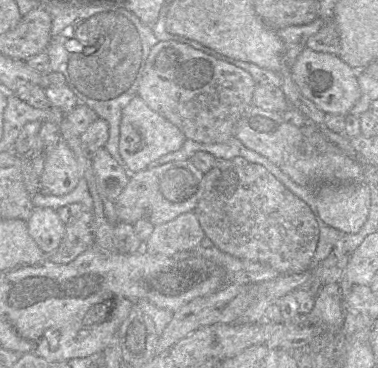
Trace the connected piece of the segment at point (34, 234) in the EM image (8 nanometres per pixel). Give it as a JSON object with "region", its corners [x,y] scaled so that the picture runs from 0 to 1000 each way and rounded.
{"region":[[[93,563],[71,611],[79,641],[122,690],[151,677],[175,633],[151,571],[132,563]]]}

